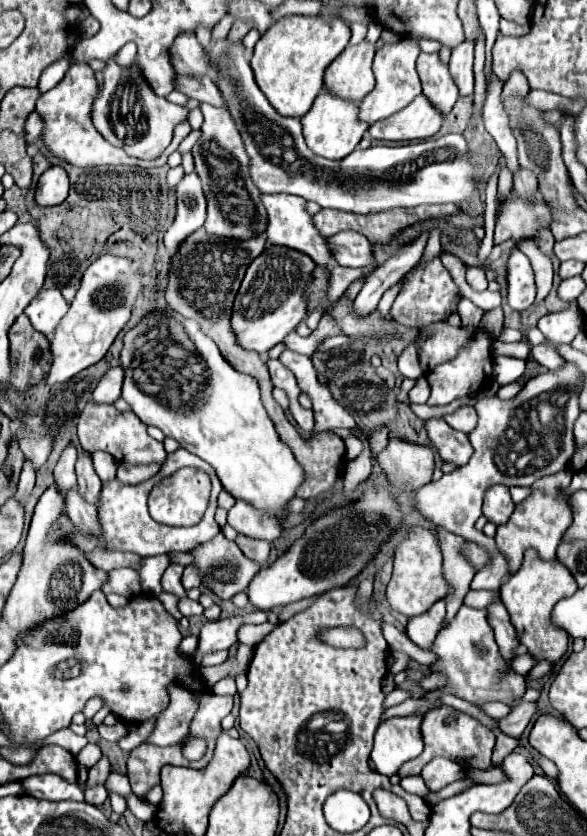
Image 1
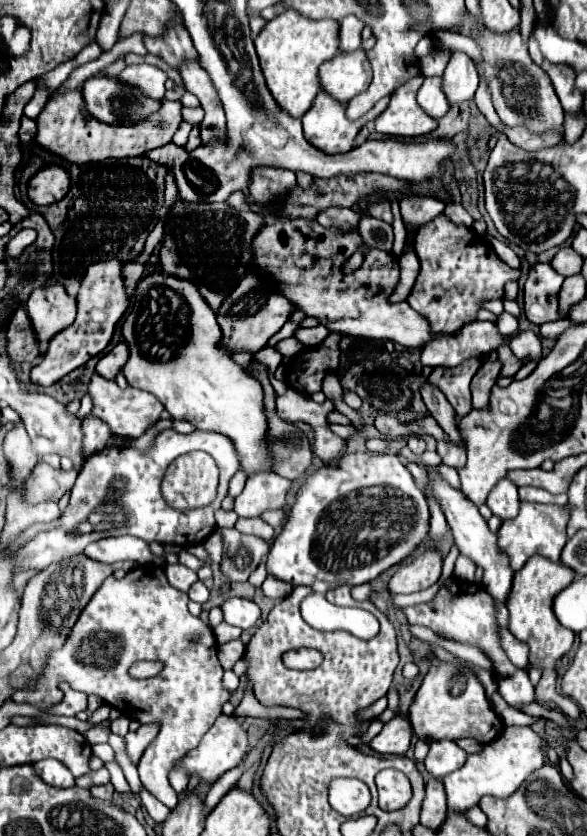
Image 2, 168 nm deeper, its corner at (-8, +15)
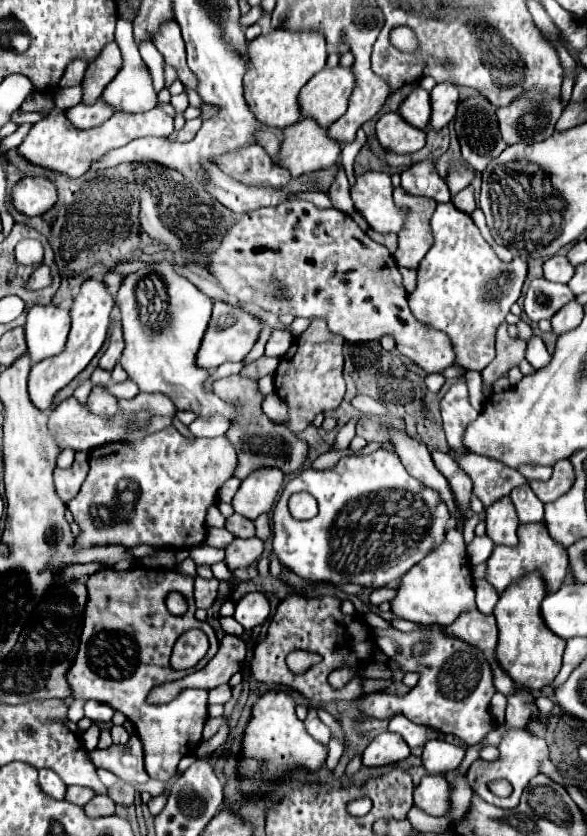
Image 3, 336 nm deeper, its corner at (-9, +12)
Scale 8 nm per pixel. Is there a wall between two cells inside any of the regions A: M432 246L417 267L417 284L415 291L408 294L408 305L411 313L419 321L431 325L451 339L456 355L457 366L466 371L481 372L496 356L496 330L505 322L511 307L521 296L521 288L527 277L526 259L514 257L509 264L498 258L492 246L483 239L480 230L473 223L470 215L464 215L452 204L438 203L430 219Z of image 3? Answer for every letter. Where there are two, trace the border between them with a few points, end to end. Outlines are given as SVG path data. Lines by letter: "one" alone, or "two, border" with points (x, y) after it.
A: one

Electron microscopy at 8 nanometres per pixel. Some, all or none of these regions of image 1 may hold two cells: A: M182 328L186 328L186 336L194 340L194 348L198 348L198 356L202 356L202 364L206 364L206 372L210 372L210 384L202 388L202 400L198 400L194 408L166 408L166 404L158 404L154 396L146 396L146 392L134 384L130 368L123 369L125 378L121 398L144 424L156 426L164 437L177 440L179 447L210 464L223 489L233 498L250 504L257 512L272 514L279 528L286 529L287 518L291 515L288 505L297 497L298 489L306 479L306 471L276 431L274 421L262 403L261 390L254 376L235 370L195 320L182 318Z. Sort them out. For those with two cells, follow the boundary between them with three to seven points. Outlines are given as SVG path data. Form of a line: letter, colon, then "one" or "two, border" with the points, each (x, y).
A: one

